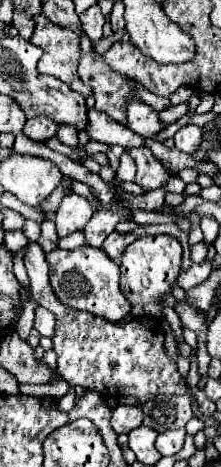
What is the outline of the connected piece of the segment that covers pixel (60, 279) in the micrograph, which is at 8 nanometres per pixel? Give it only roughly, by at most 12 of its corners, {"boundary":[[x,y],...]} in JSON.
{"boundary":[[54,248],[62,304],[108,322],[130,314],[118,264],[102,248]]}

